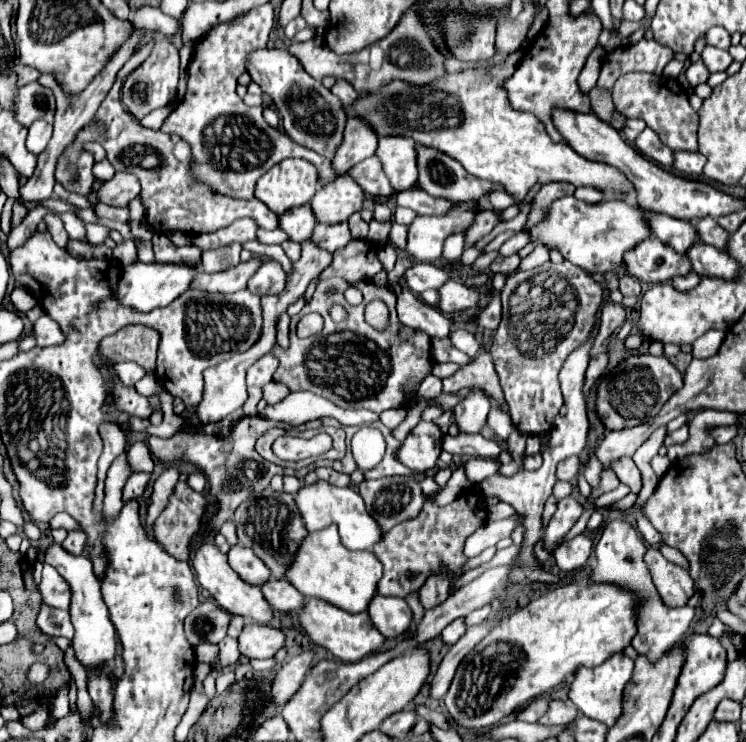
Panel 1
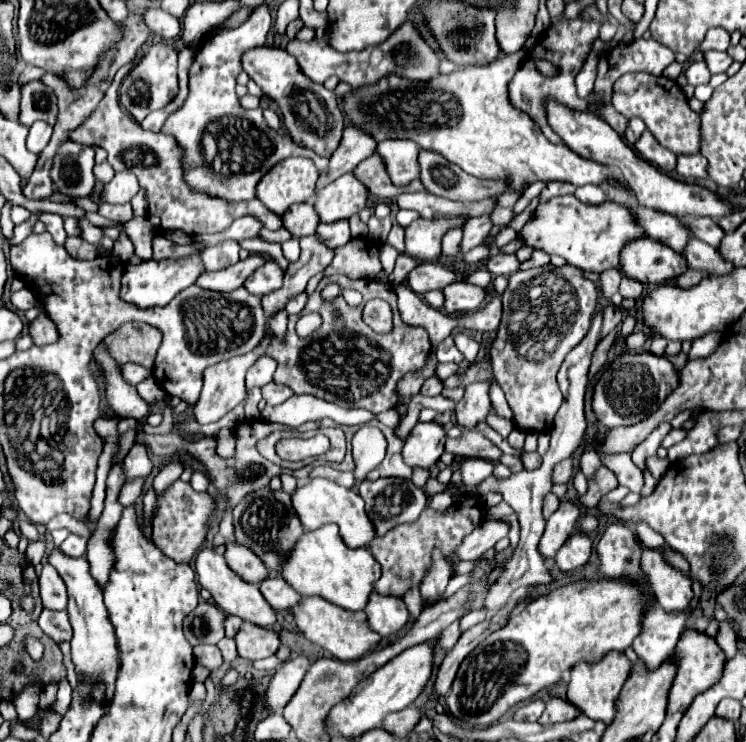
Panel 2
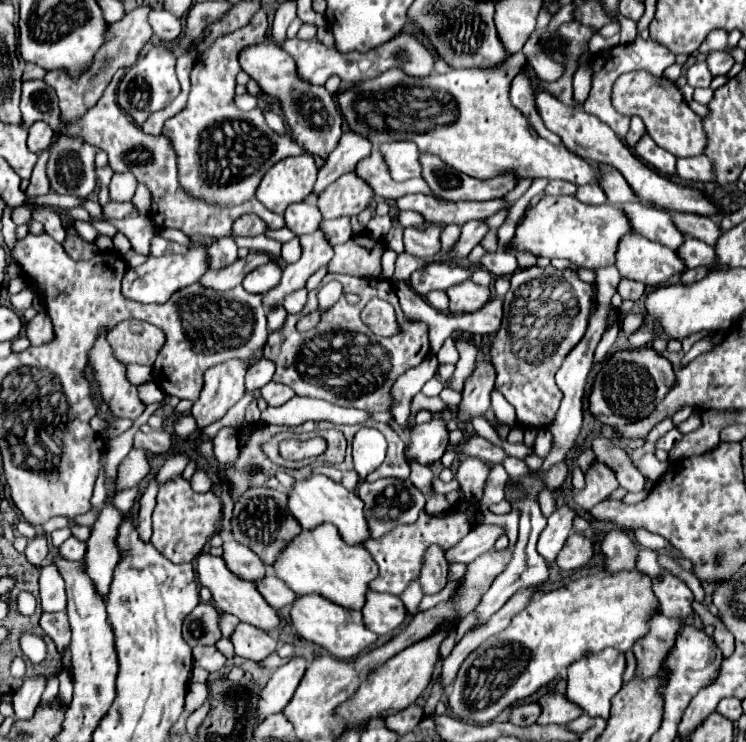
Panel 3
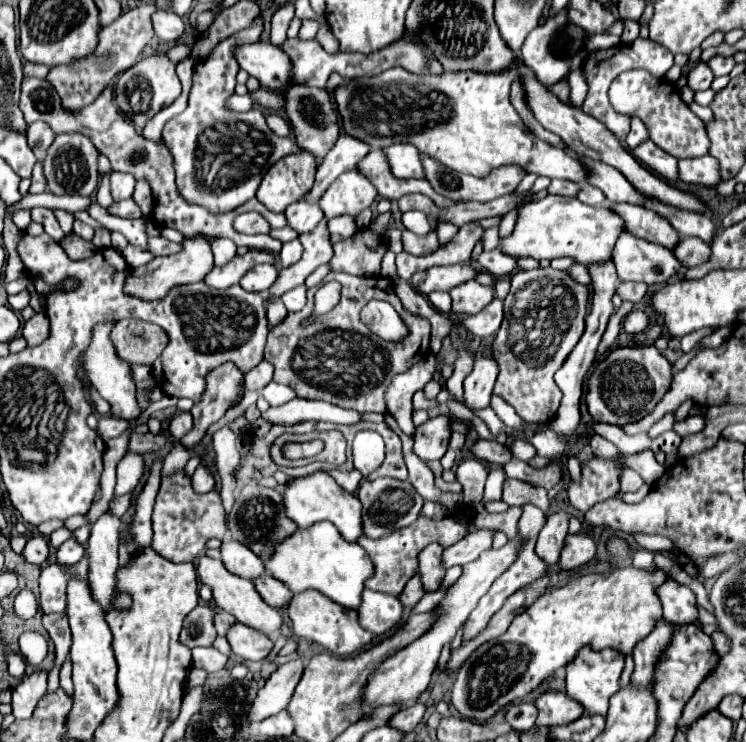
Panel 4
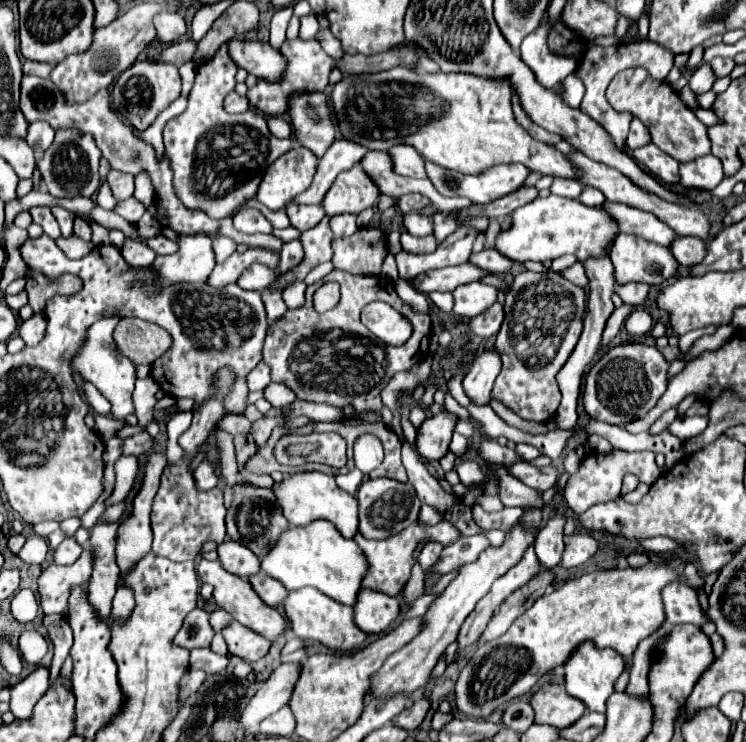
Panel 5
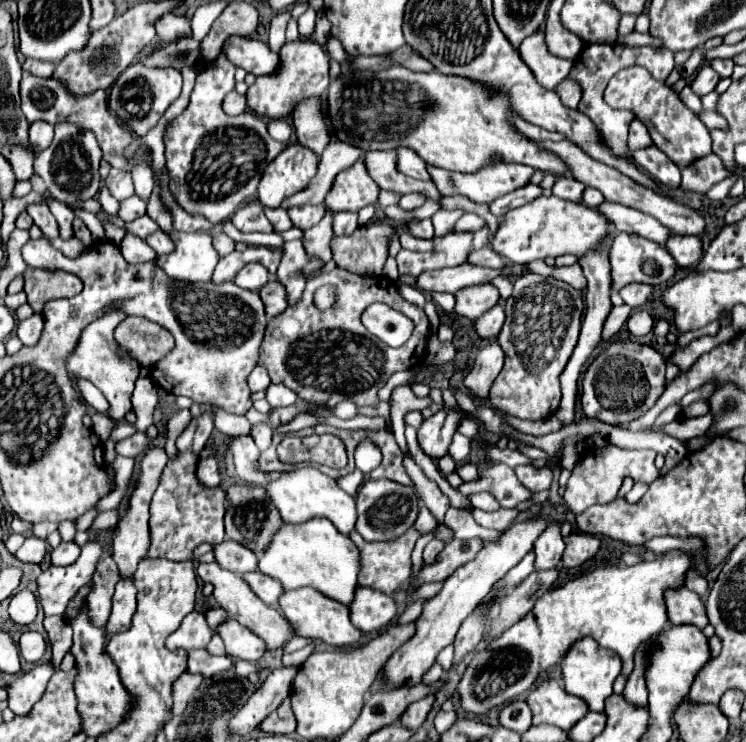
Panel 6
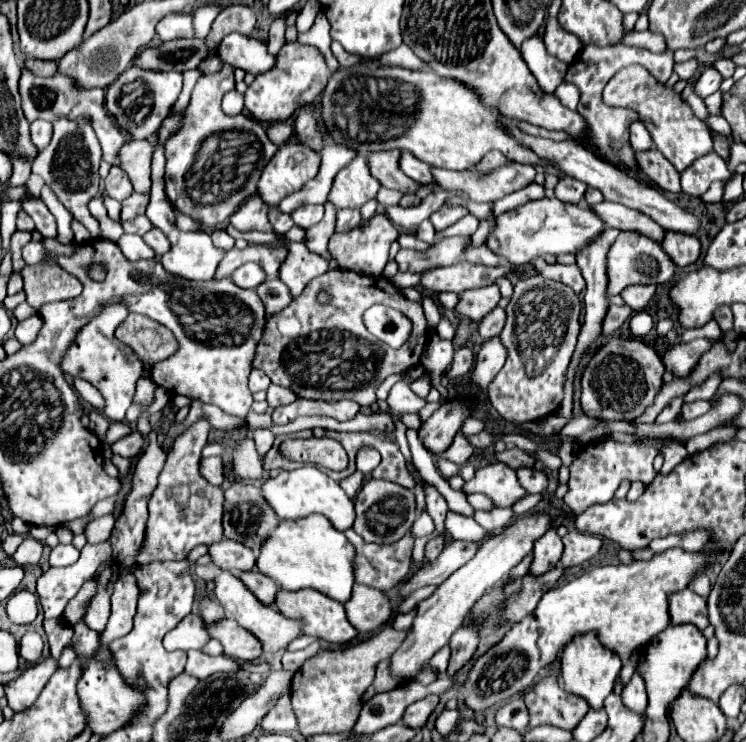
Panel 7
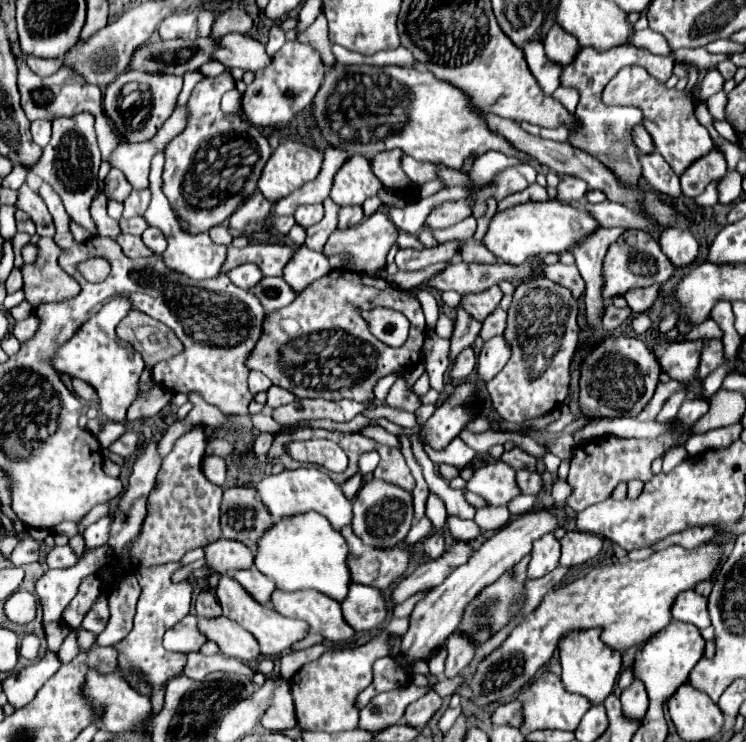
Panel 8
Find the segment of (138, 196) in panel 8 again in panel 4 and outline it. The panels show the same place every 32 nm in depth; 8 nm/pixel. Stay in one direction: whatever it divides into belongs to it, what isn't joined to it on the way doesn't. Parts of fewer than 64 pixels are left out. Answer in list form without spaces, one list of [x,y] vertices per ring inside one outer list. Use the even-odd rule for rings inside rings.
[[[130,198],[130,200],[124,200],[124,202],[114,202],[114,204],[108,208],[108,212],[110,212],[112,216],[120,216],[120,218],[140,218],[140,216],[142,216],[138,204],[136,204],[132,198]]]

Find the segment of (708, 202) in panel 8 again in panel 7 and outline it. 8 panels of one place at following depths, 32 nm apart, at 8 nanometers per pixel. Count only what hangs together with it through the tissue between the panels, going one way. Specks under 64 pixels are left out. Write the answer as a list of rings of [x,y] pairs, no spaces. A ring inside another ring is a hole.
[[[716,182],[716,184],[712,184],[712,186],[708,188],[708,192],[702,196],[702,200],[704,200],[704,202],[720,202],[722,196],[724,196],[724,186],[726,186],[726,182]]]

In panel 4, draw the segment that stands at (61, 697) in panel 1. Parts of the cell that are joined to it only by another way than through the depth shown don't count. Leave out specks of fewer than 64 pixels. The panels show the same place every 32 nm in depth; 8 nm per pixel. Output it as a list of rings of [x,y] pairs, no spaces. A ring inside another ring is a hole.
[[[68,657],[60,669],[59,682],[60,687],[69,696],[73,695],[73,682],[71,679],[71,675],[72,675],[72,662]]]

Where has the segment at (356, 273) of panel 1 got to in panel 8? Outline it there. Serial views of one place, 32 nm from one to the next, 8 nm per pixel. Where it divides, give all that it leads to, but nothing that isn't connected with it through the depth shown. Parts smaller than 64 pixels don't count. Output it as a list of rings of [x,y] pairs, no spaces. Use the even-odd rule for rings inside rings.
[[[376,212],[370,218],[364,218],[358,226],[352,226],[352,228],[346,228],[346,230],[336,230],[328,238],[326,248],[324,248],[324,254],[326,256],[334,256],[334,254],[348,256],[348,260],[344,260],[344,266],[348,270],[356,270],[360,274],[374,276],[380,268],[386,266],[388,250],[396,242],[396,238],[398,238],[398,230],[392,224],[392,220],[384,212]]]

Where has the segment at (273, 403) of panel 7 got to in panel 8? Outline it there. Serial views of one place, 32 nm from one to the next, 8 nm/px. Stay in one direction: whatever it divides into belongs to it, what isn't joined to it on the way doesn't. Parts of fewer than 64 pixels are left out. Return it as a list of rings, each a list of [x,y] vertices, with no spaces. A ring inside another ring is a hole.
[[[270,386],[268,388],[268,406],[270,408],[278,408],[278,406],[290,404],[294,400],[296,400],[296,396],[292,396],[288,390],[284,390],[280,386]]]

